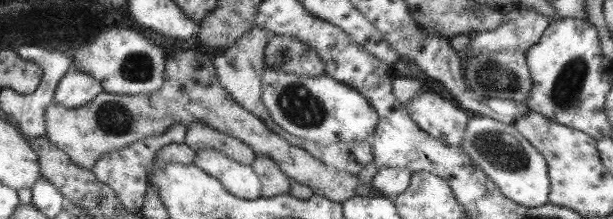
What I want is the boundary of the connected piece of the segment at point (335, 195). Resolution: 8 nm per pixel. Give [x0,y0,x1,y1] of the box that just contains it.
[45,50,383,203]

